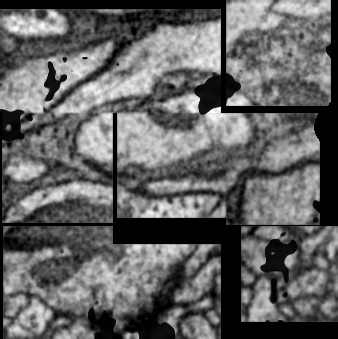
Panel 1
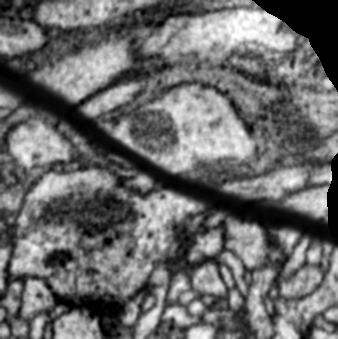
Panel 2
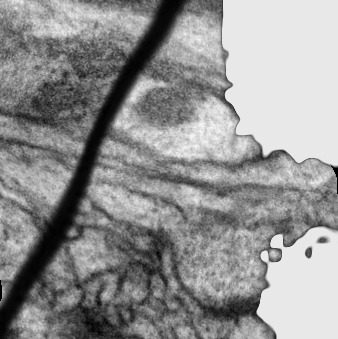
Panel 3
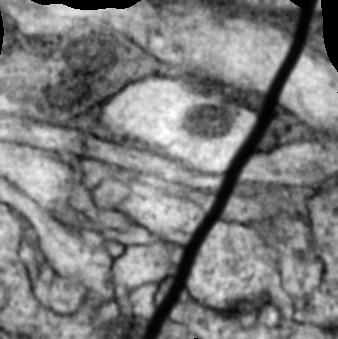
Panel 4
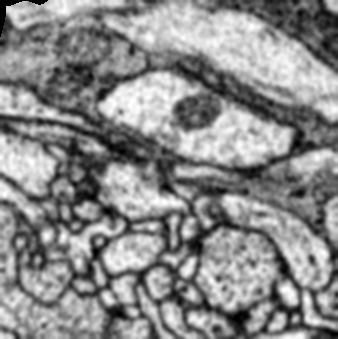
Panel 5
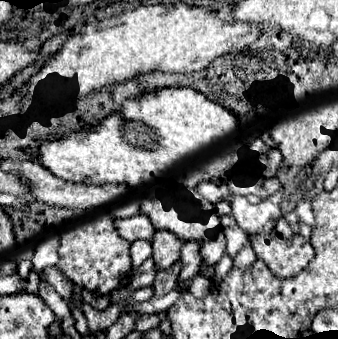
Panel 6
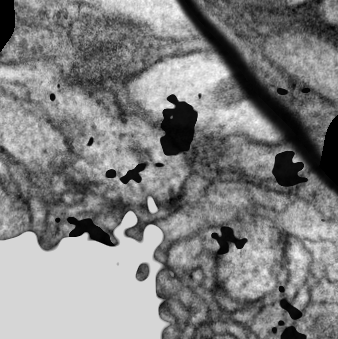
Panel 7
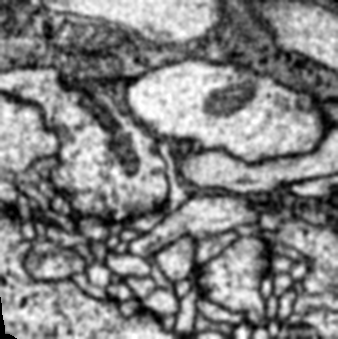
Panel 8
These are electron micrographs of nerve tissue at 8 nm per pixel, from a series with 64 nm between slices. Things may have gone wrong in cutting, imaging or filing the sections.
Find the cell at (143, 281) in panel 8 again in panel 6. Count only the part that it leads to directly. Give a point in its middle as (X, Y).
(165, 280)

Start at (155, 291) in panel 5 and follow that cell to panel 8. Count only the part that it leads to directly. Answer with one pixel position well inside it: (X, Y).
(177, 261)

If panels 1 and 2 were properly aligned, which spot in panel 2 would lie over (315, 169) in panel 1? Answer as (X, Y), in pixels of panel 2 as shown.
(319, 199)

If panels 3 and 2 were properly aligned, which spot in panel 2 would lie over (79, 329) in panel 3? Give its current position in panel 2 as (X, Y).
(249, 319)

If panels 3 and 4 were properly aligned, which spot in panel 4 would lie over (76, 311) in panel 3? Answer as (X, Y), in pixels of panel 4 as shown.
(113, 326)

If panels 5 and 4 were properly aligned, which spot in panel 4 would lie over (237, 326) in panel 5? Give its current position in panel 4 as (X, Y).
(225, 320)

